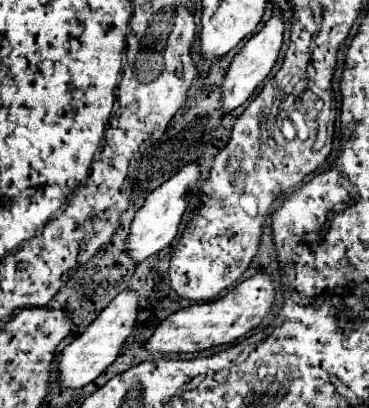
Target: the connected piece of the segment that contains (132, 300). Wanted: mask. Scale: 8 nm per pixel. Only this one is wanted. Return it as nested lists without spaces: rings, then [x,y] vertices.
[[[132,290],[120,292],[102,312],[100,316],[80,334],[70,342],[58,358],[58,378],[56,384],[60,390],[78,390],[90,382],[94,382],[116,358],[126,342],[128,334],[132,334],[134,324],[136,324],[136,306],[138,306],[138,296]]]

